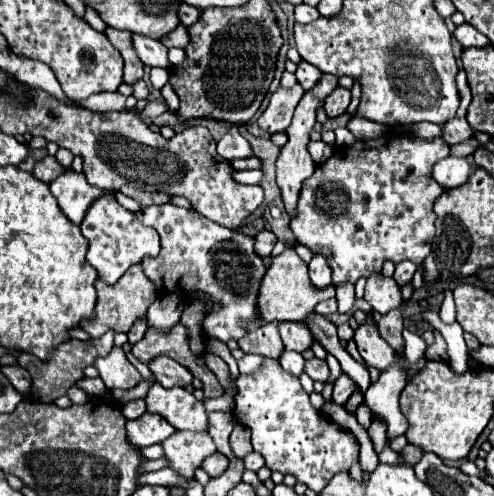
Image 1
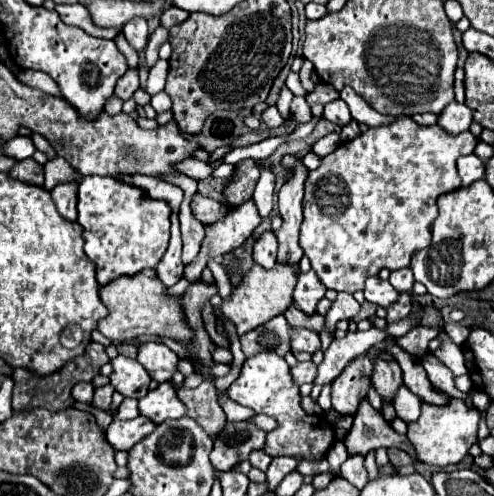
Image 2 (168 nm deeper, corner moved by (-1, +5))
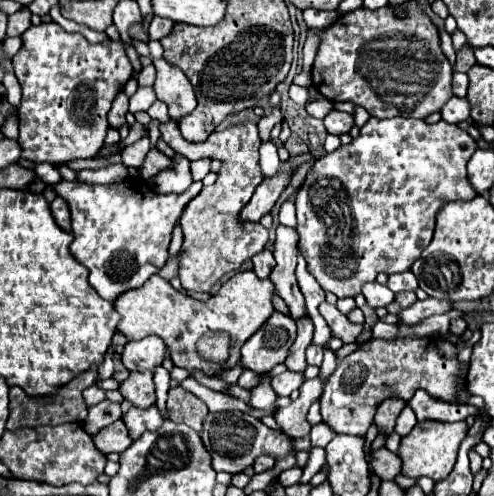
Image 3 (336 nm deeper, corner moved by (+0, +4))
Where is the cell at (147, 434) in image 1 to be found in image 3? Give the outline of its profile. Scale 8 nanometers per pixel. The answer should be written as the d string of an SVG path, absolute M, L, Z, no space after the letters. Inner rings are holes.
M116 420L114 424L102 428L94 438L94 446L98 452L102 454L110 454L110 452L124 452L132 440L128 436L128 430L124 428L124 422L122 420Z

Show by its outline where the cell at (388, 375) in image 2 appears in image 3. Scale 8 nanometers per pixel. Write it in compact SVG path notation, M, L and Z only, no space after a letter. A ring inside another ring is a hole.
M386 400L384 404L380 404L378 412L376 412L376 428L380 434L384 436L390 436L394 432L394 424L396 424L396 418L398 414L402 412L406 404L402 400Z

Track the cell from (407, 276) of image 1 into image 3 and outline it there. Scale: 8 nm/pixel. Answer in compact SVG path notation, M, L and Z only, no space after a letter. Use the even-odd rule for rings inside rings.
M402 272L402 274L392 274L388 278L388 284L386 284L394 294L398 292L404 292L404 290L416 290L418 288L418 280L412 272Z

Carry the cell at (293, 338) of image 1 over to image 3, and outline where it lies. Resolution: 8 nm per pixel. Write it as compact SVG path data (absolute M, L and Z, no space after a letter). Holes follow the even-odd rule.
M310 344L306 350L306 362L312 366L320 366L322 364L322 346Z

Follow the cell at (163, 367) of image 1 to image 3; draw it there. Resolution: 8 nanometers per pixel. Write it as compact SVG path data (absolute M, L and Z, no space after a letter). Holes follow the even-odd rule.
M146 336L142 340L126 342L122 352L122 364L132 370L154 370L166 358L164 342L158 336Z

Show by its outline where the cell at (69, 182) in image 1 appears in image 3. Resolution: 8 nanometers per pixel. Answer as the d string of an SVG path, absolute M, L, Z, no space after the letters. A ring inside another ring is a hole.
M56 196L56 200L50 204L50 210L52 210L52 216L54 216L56 224L62 230L70 232L70 212L68 212L68 204L60 196Z

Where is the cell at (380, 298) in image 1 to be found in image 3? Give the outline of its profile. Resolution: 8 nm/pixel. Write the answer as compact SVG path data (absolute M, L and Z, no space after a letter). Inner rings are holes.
M378 282L364 284L362 294L364 294L366 302L368 302L372 308L388 306L388 304L394 300L394 294L390 292L390 288L388 288L388 286L382 286L382 284L378 284Z

